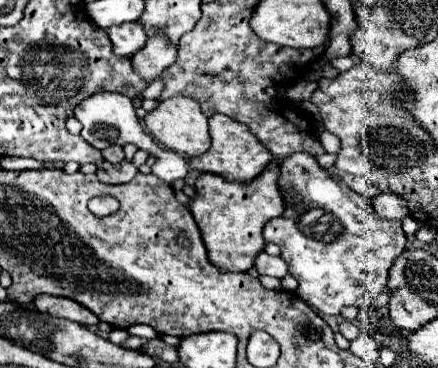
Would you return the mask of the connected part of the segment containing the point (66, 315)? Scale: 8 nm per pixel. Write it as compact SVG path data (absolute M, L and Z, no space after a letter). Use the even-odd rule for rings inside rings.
M39 295L39 297L35 297L33 305L39 313L49 313L51 317L69 319L69 321L75 321L75 323L91 327L91 329L95 329L99 325L99 319L95 317L95 313L91 313L87 307L83 307L71 299L65 299L65 297Z

